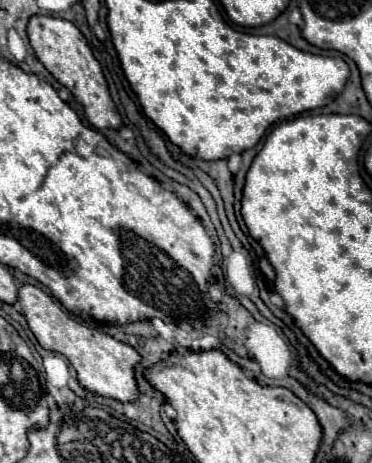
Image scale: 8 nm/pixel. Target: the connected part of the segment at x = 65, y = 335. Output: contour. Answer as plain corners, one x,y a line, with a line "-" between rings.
33,285
19,287
19,305
29,323
29,329
37,337
39,345
47,351
61,353
77,371
79,385
91,395
115,399
121,403
135,403
139,397
139,387
135,379
135,367
141,361
141,355
127,343
121,343
97,329
91,329
83,323
77,323
65,309
55,303
51,295

